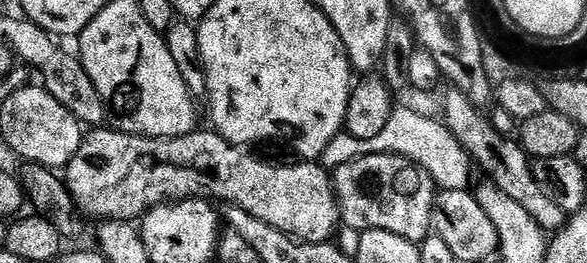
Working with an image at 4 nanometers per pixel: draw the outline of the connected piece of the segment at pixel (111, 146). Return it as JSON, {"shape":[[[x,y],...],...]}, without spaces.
{"shape":[[[91,128],[84,133],[83,143],[81,148],[77,148],[77,152],[71,157],[71,161],[67,163],[65,167],[65,183],[69,193],[72,196],[72,200],[75,201],[78,209],[82,211],[88,218],[99,218],[98,220],[106,220],[109,222],[128,222],[134,223],[136,220],[142,219],[143,215],[147,211],[152,210],[154,206],[161,206],[170,203],[172,200],[183,200],[188,197],[187,194],[190,190],[195,190],[199,186],[199,178],[195,174],[191,174],[191,170],[187,166],[196,166],[199,169],[199,174],[203,177],[203,186],[212,194],[215,198],[220,198],[223,204],[230,204],[233,206],[239,206],[245,212],[249,212],[249,216],[253,216],[257,220],[261,220],[265,224],[269,224],[273,228],[277,228],[281,232],[285,232],[296,242],[329,242],[336,237],[337,231],[341,226],[341,219],[339,216],[339,202],[335,198],[335,188],[333,185],[333,178],[330,173],[318,161],[315,160],[299,160],[303,162],[295,162],[292,166],[274,166],[271,162],[262,162],[259,158],[254,158],[253,155],[247,154],[246,149],[232,146],[231,143],[220,136],[220,134],[212,132],[210,129],[202,130],[202,128],[196,129],[194,132],[181,135],[177,138],[139,138],[136,134],[125,134],[118,129],[112,128]]]}

